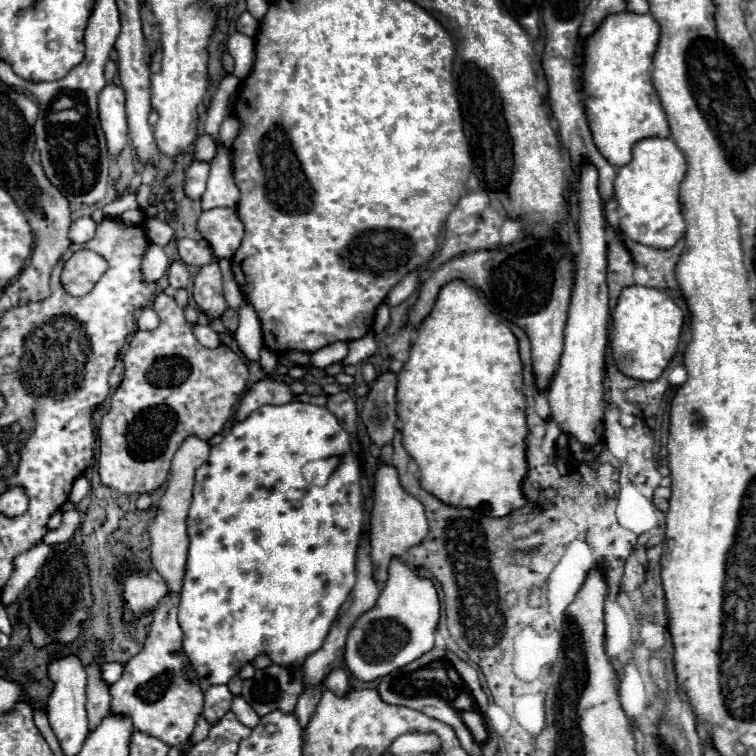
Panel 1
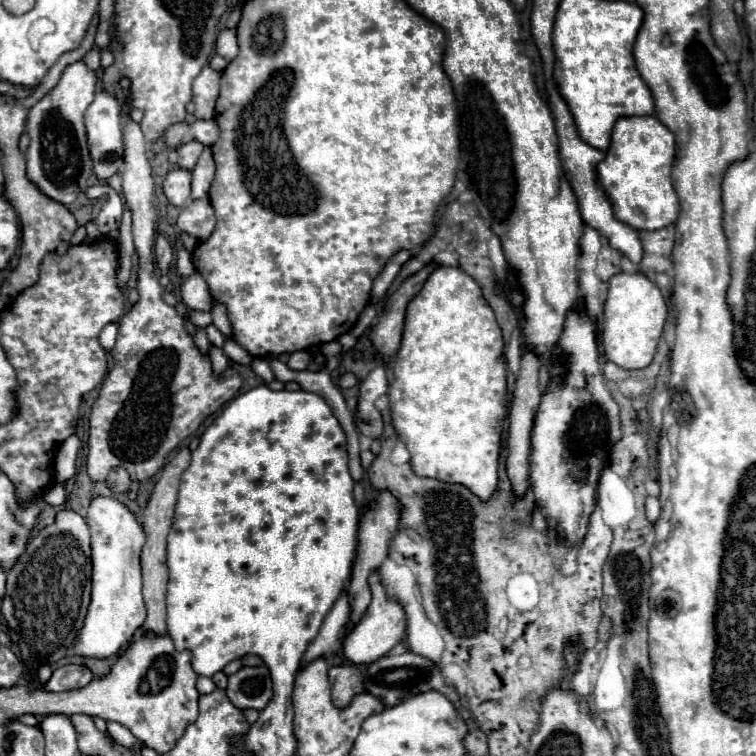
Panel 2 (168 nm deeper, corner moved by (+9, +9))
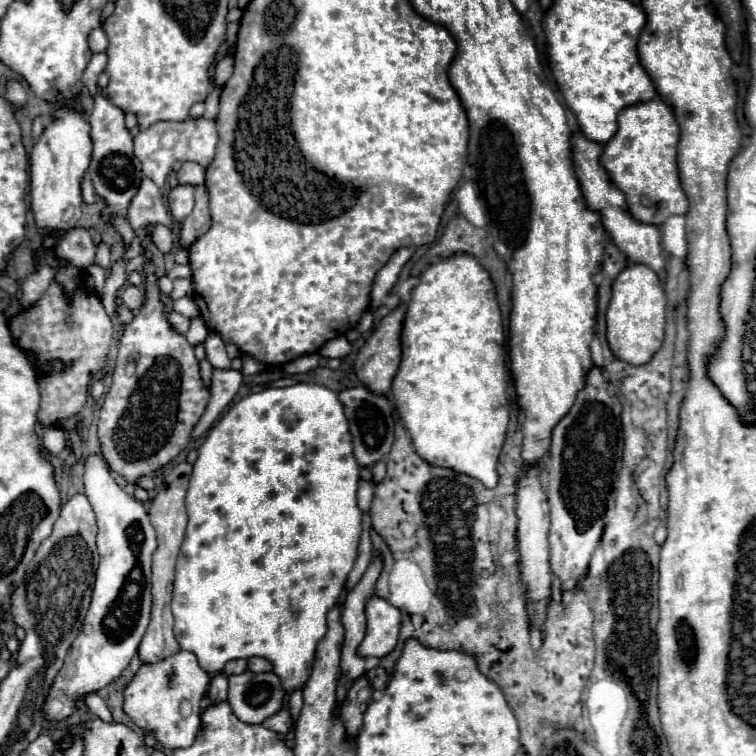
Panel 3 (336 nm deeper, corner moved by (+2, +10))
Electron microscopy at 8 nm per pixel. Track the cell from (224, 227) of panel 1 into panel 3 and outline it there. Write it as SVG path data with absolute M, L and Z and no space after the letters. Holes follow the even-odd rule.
M206 185L196 187L196 205L194 211L182 221L180 229L180 245L190 247L198 237L202 237L212 225L210 211L208 211L208 193Z

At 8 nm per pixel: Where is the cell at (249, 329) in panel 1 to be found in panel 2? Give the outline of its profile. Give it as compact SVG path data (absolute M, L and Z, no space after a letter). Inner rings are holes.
M227 338L225 344L223 344L223 354L235 362L235 364L249 364L251 362L251 356L247 350L243 350L233 338Z

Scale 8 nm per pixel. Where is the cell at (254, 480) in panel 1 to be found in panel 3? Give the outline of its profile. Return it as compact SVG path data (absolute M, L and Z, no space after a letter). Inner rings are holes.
M298 383L282 389L264 389L260 393L252 393L238 403L234 403L228 413L210 429L204 443L198 449L198 459L194 463L194 471L190 477L190 487L186 493L186 511L188 525L184 543L176 563L176 579L172 593L172 613L174 613L174 635L182 649L196 653L200 667L214 675L222 671L222 667L232 659L248 659L248 657L264 657L274 665L274 673L282 683L282 691L292 695L302 689L310 677L310 665L314 661L316 643L326 633L326 615L338 603L348 573L356 561L360 531L362 531L362 511L356 505L356 489L358 489L358 473L360 467L352 453L352 441L348 431L348 421L344 417L344 407L338 399L338 393L330 391L322 385L306 385Z

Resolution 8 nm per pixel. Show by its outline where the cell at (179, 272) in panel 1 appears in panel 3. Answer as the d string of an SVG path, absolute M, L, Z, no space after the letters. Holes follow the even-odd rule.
M154 225L152 241L162 253L170 253L172 251L172 231L166 229L164 225Z

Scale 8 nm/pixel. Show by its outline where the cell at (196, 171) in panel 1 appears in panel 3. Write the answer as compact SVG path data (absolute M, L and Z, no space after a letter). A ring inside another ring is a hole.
M176 185L168 193L170 213L176 221L182 221L192 213L194 207L194 185Z

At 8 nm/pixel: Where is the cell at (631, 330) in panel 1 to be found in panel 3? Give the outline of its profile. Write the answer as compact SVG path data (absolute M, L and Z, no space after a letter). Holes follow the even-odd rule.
M646 265L626 267L612 285L612 299L606 311L608 323L608 343L614 357L630 365L646 365L650 357L662 347L664 341L664 313L666 313L666 293L662 289L660 277Z

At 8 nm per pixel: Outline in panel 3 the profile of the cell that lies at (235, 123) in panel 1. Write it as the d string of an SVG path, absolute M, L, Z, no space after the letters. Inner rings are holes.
M200 117L200 119L186 119L180 123L158 121L134 137L134 155L142 163L144 175L152 179L164 193L169 173L173 170L173 163L196 161L202 167L208 167L210 161L214 159L216 143L218 143L218 129L216 121L212 119Z

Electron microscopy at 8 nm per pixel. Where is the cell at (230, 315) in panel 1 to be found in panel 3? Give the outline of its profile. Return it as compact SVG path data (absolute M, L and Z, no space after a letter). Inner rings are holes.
M172 311L172 313L168 313L168 321L172 323L172 327L174 327L178 333L186 333L186 331L188 331L188 327L190 327L190 321L192 321L192 319L182 317L180 313Z

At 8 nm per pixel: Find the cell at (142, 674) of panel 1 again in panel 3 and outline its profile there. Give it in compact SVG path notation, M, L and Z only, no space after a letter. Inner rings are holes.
M178 651L156 663L142 663L124 689L124 713L138 725L144 735L154 735L162 749L180 749L194 743L200 727L200 701L206 693L210 675L198 665L190 651Z

